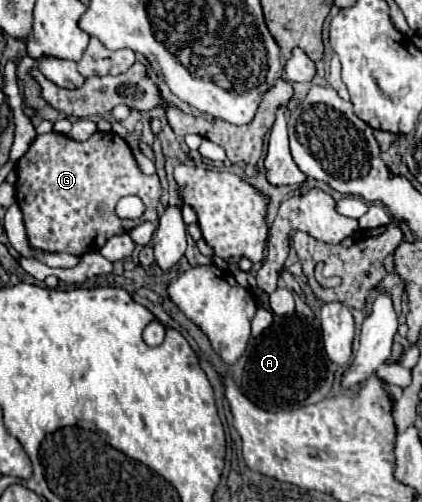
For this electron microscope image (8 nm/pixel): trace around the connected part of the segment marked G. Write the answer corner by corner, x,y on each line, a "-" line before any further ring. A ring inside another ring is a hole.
48,132
48,134
36,136
34,142
30,144
28,152
16,162
16,166
18,166
16,202
24,214
28,240
38,250
66,252
66,254
82,256
88,252
98,252
108,238
112,238
116,234
126,234
134,226
142,224
146,220
150,220
154,224
158,222
156,206
162,196
160,178
156,174
154,176
142,174
130,146
124,142
124,138
120,138
114,132
96,132
86,142
70,140
68,136
58,134
58,132
-
122,196
138,196
146,206
144,214
136,220
118,218
114,208

